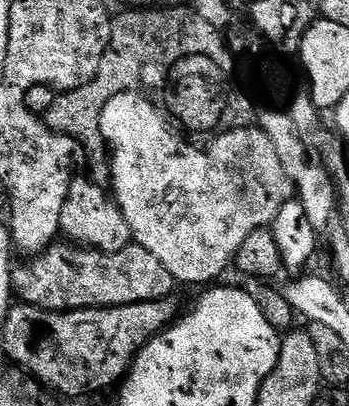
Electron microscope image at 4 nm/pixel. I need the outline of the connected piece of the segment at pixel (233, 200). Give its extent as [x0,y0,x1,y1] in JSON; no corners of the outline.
[101,90,295,284]

